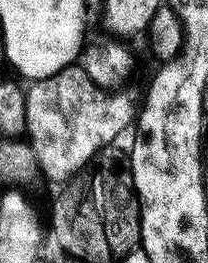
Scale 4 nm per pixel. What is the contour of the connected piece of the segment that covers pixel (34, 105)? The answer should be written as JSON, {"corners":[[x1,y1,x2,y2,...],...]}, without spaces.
{"corners":[[78,65,34,80,26,88,26,93,26,138,37,157,42,178,52,179,55,183,65,182,70,175,78,176,96,158,97,153,110,148,114,144,111,142,130,123,132,126,137,115,136,104,131,104,129,96,98,87,85,69]]}

